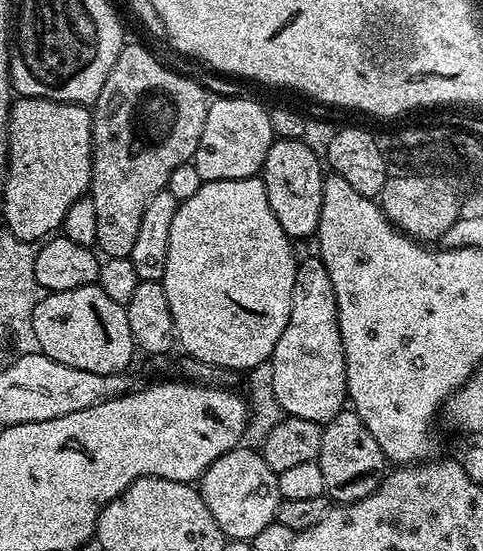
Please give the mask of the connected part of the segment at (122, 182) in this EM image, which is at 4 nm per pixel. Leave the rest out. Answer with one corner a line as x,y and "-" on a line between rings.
125,43
118,54
118,62
114,62
114,70
110,70
110,78
106,78
106,86
102,86
99,103
95,105
92,117
92,187
90,195
94,202
94,214
98,218
98,238
95,247
107,258
129,258
134,250
134,241
138,238
138,226
142,222
142,213
146,211
146,202
154,198
154,194
165,191
170,182
170,174
178,170
178,166
189,163
198,150
198,142
202,138
202,126
206,126
206,114
210,96
204,93
204,88
196,80
167,68
154,53
140,44

